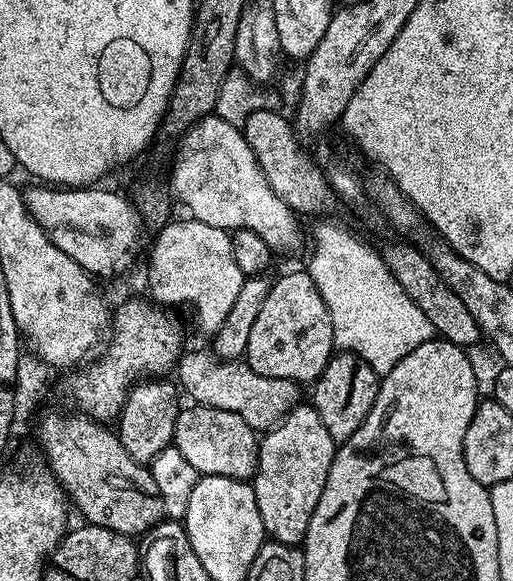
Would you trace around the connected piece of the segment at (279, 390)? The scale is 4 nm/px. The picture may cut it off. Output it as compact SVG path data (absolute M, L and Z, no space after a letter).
M184 352L177 362L179 369L178 384L197 405L208 405L221 411L233 411L233 415L241 415L245 423L256 431L270 431L300 404L300 382L289 379L273 379L265 375L257 375L242 360L220 361L212 360L203 353Z

